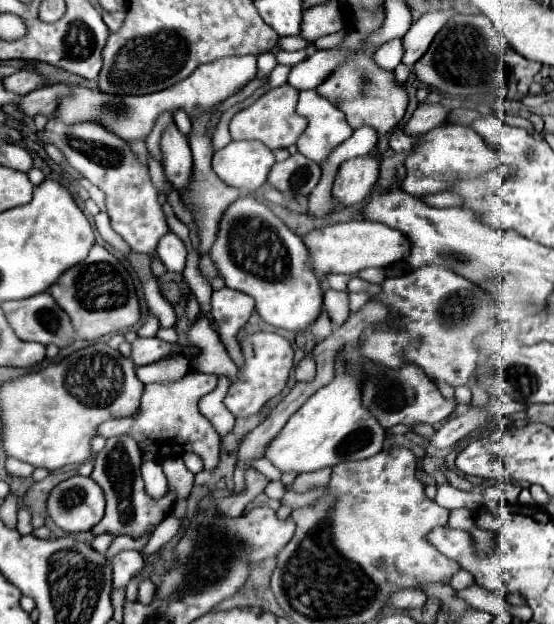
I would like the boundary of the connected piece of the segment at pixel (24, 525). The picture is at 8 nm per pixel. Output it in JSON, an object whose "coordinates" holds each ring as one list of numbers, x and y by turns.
{"coordinates":[[19,508,19,522,17,522,17,532,19,534,31,534,31,514,25,508]]}

